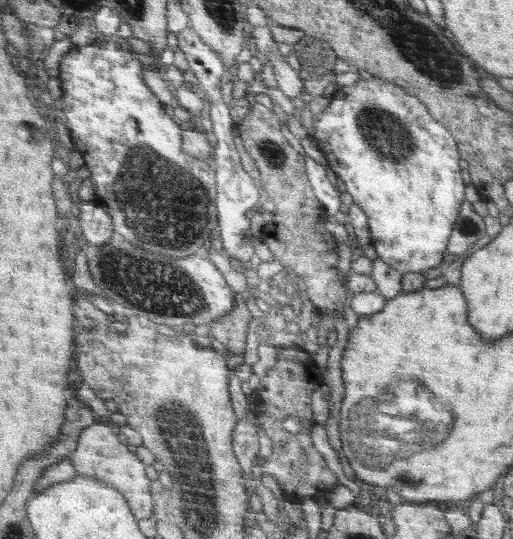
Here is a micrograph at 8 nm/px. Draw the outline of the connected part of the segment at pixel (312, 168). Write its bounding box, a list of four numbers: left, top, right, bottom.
[305,156,344,215]

